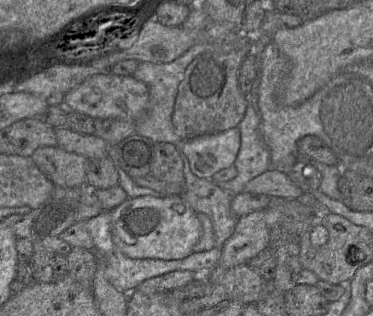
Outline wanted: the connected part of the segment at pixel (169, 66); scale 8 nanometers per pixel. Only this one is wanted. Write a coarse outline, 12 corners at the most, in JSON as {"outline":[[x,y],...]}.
{"outline":[[193,45],[169,63],[139,62],[132,76],[149,89],[137,120],[139,135],[153,143],[182,145],[172,114],[188,65],[214,51]]}

